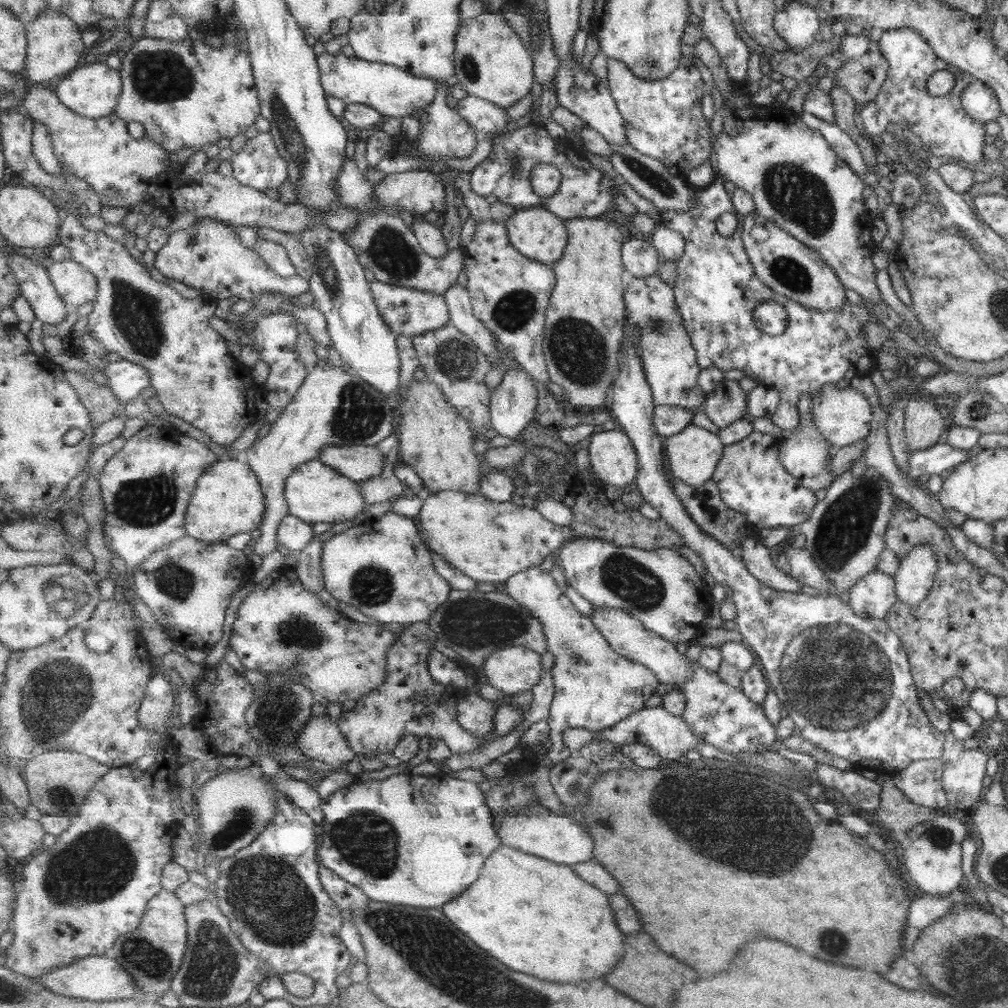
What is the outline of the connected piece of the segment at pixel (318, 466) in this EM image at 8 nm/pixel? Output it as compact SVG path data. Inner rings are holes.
M319 458L303 464L294 471L294 475L288 479L287 499L291 514L313 525L318 522L336 524L355 520L356 516L369 506L365 493L362 492L361 483L344 476Z

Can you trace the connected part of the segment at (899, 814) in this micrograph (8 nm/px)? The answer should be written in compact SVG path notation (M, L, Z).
M891 782L882 787L876 816L882 826L890 830L909 831L922 821L934 819L939 811L910 802L910 799Z

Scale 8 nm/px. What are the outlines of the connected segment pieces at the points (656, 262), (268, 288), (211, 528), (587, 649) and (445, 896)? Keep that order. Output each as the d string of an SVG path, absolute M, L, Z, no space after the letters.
M632 238L625 243L623 260L628 268L629 276L644 278L654 276L660 270L660 252L648 240Z
M210 216L200 217L194 226L173 233L158 253L156 267L174 283L187 288L192 286L199 294L210 296L217 302L232 296L252 300L264 292L297 297L311 290L308 278L298 274L290 277L278 274L258 252L240 241L236 227Z
M244 457L221 458L198 481L186 519L188 535L208 543L224 543L232 536L260 529L268 510L262 482Z
M540 565L514 575L507 580L506 588L510 597L528 607L544 624L549 637L549 652L557 658L552 670L557 692L548 720L552 751L539 757L538 769L541 766L555 767L573 755L566 746L566 730L588 728L603 732L617 726L649 706L648 700L656 694L661 680L650 667L620 655L596 627L595 621L584 616L562 590L558 580Z
M448 771L441 772L435 776L422 776L405 772L401 775L391 775L383 780L364 781L352 783L323 801L326 813L326 820L320 824L323 832L320 835L321 848L319 851L321 864L336 871L341 877L352 882L356 886L362 887L370 899L380 902L394 902L394 904L408 904L408 906L424 906L424 908L443 908L450 900L458 898L462 892L466 892L481 878L490 856L504 845L500 833L497 831L494 813L488 804L487 794L480 788L476 781L464 780Z

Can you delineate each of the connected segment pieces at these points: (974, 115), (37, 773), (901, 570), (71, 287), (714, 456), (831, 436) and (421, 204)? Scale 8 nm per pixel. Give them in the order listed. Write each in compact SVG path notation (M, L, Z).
M974 78L962 91L961 106L970 118L984 124L997 121L998 116L1002 114L994 91Z
M69 750L46 752L26 762L24 767L24 776L33 804L43 814L56 816L79 815L82 806L89 799L90 791L112 770L111 767L98 762L94 757Z
M920 544L912 548L900 561L895 572L894 583L897 601L914 609L926 601L934 585L938 562L930 546Z
M69 259L48 263L52 282L70 307L96 301L99 295L98 277L82 263Z
M690 423L688 428L680 434L669 437L666 452L674 478L680 477L693 487L706 486L713 475L716 474L717 464L722 456L722 443L721 437L694 423Z
M826 384L811 397L810 414L814 420L816 430L832 445L848 446L854 442L863 442L870 432L870 423L873 419L872 406L866 396L853 387L838 388L837 384Z
M414 170L410 172L400 172L400 174L388 175L379 184L375 185L377 194L376 201L381 207L394 211L393 207L401 205L405 210L411 211L415 216L425 215L432 210L446 212L446 188L440 176L424 170Z

